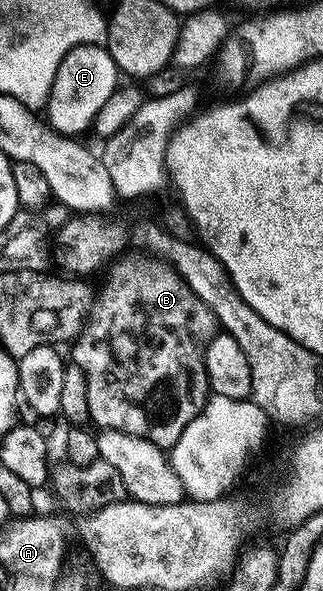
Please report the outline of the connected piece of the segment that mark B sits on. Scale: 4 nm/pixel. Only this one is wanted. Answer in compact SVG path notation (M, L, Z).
M154 253L147 255L125 255L120 254L118 258L110 264L111 272L107 275L107 280L103 283L103 288L99 291L99 296L94 296L90 304L87 316L79 334L73 340L71 355L74 366L80 367L85 373L87 382L87 392L89 393L89 413L91 414L90 422L99 429L110 429L112 431L127 431L130 435L136 435L142 439L148 439L151 443L157 444L158 447L170 449L185 433L185 425L193 421L202 411L209 398L209 384L207 381L207 366L205 365L205 353L207 352L207 342L217 334L217 320L215 314L189 289L189 285L184 281L179 272L167 262L166 259L160 259Z

